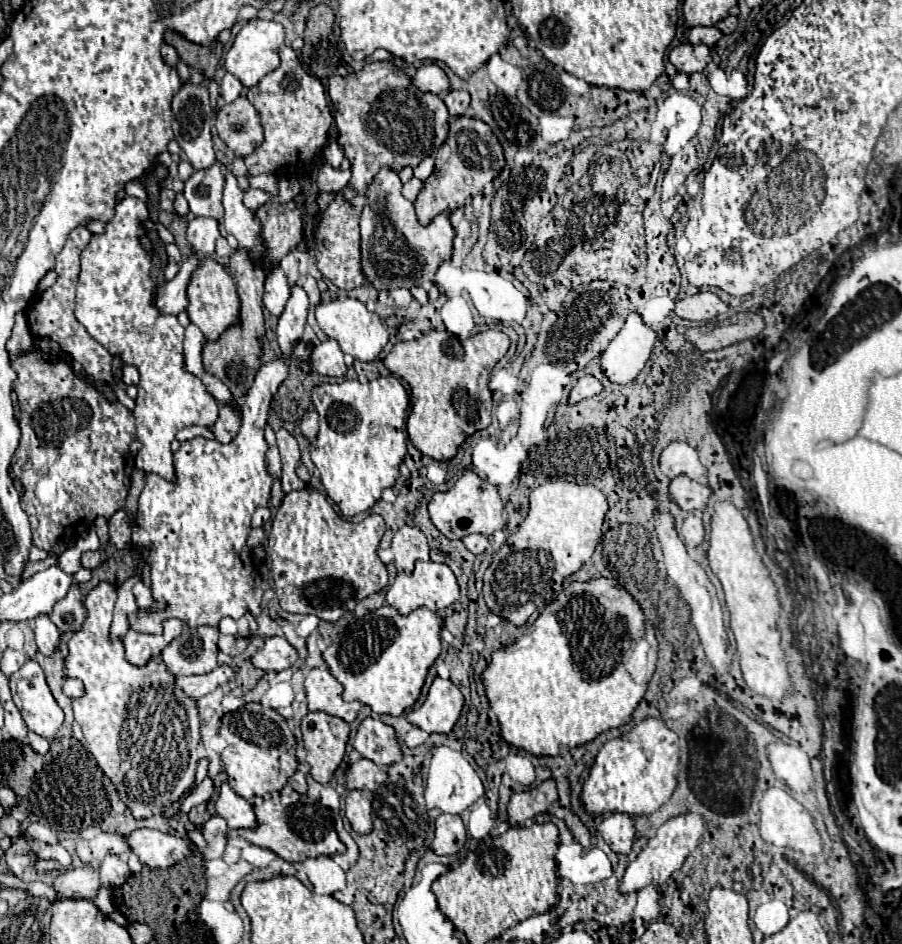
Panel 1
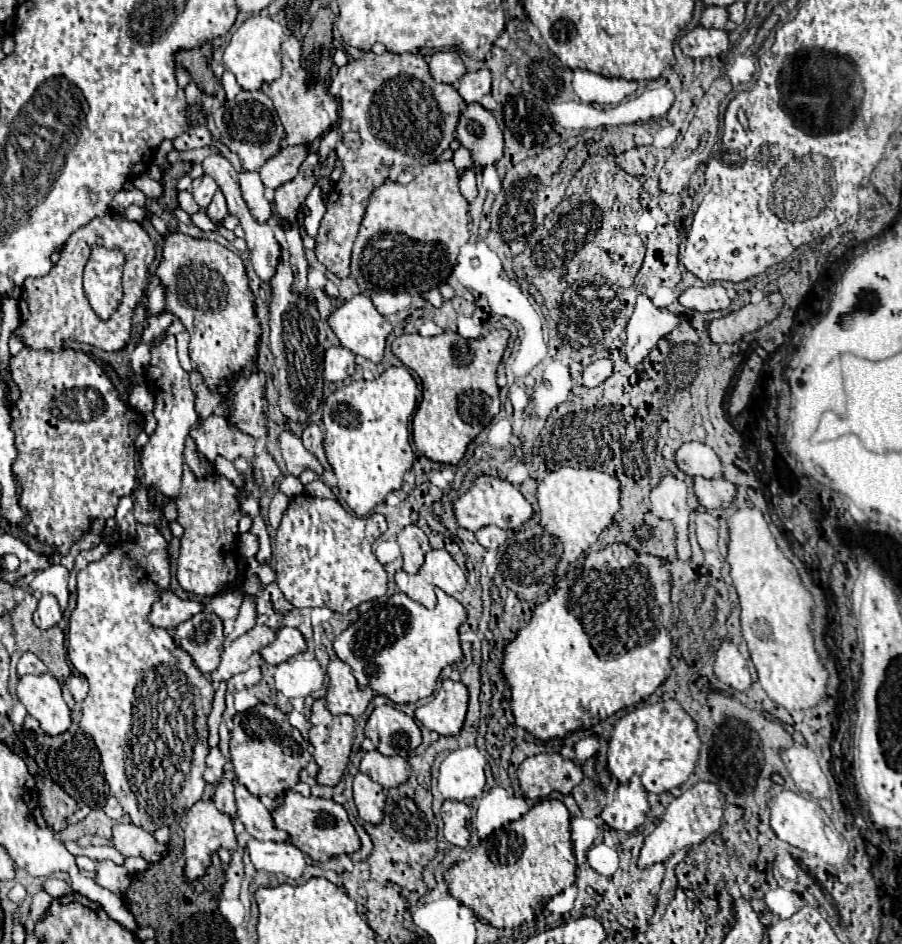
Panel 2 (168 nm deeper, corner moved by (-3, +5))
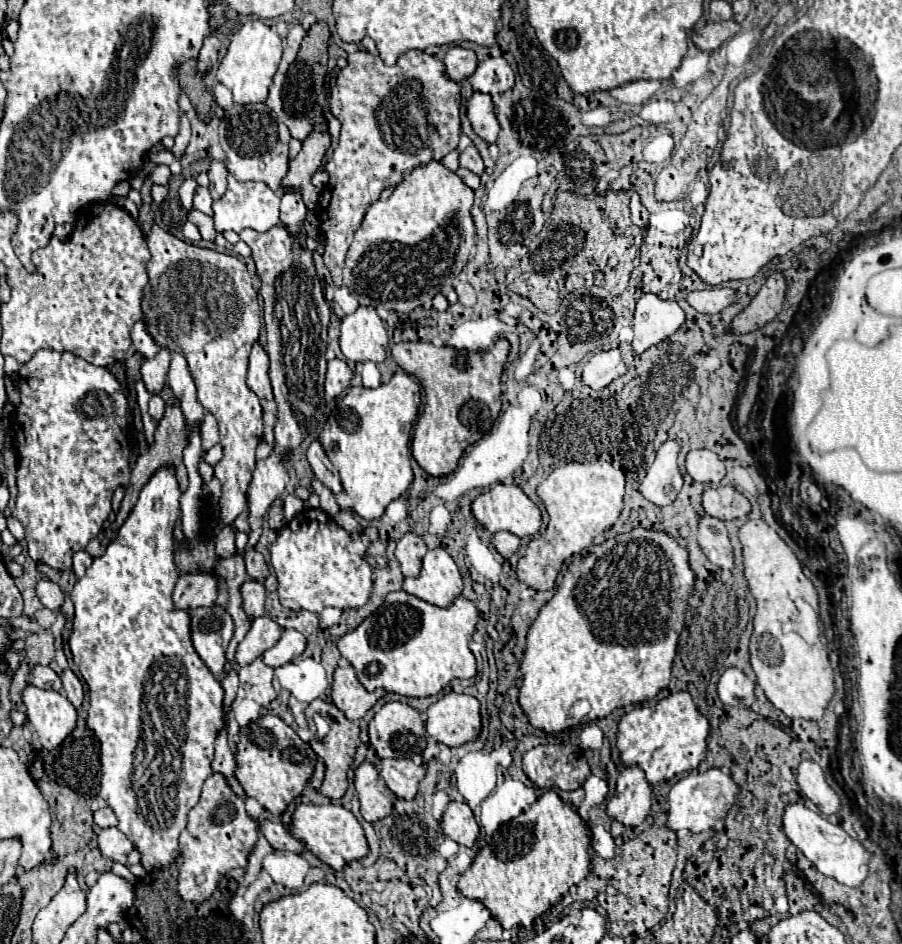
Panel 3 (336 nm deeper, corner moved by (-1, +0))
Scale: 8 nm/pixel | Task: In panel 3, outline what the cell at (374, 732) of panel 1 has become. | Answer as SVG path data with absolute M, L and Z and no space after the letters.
M392 701L386 703L370 721L370 747L376 751L380 759L408 759L420 755L426 747L426 727L422 721L422 713L408 703Z

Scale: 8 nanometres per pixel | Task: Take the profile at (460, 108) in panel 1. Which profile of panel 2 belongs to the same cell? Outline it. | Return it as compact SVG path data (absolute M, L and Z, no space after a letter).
M488 70L468 72L468 74L464 74L462 80L460 80L458 94L464 98L466 104L480 102L480 98L490 92L490 82L492 82L492 76L490 76Z

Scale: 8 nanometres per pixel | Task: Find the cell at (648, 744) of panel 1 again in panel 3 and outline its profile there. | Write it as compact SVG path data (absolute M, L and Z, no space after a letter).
M688 691L672 693L654 707L636 707L618 723L618 751L622 763L638 763L650 785L692 771L706 757L706 739L710 733L708 719L698 711Z

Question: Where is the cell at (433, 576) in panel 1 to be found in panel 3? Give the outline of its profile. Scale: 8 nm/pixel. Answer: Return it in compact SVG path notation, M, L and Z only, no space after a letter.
M442 547L430 549L424 555L420 575L416 579L404 579L404 591L432 605L448 607L462 593L462 575Z

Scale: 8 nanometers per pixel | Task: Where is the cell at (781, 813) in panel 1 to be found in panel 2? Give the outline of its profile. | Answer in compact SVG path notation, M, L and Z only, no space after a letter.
M782 790L780 794L774 796L770 812L772 812L770 826L780 840L784 840L790 846L796 846L808 854L818 854L818 858L836 866L838 870L842 870L848 864L848 842L834 828L834 824L830 822L828 814L820 808L820 804L816 804L810 798L796 794L792 790Z

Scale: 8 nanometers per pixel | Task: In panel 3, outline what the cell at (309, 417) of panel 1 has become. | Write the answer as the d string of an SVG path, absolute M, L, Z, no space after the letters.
M312 441L312 445L308 447L308 461L312 465L312 471L316 475L318 481L322 481L328 489L332 489L332 493L340 493L342 491L342 483L340 483L340 475L336 471L336 467L330 463L330 459L326 457L322 445L318 441Z

